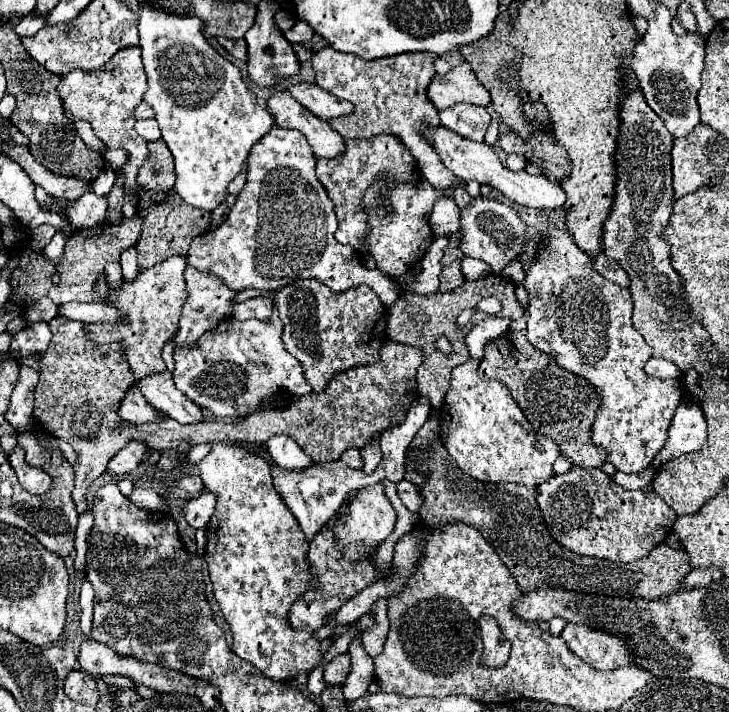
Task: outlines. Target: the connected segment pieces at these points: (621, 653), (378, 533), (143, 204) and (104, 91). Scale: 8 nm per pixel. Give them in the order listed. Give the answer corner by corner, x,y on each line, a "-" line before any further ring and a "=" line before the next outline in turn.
572,623
566,625
560,637
566,641
572,653
576,653
580,659
596,669
616,669
620,665
632,663
630,647
620,637
=
376,483
372,487
358,489
356,495
352,495
344,507
336,509
336,513
328,521
328,529
334,533
336,543
340,547
340,553
348,563
372,561
378,547
394,533
396,517
398,517
396,509
388,501
388,497
384,493
384,485
=
144,191
144,199
140,199
140,207
136,207
136,213
144,219
142,237
140,243
136,243
138,265
142,269
154,267
174,255
186,257
190,241
196,235
204,235
210,229
208,223
212,221
210,211
202,211
187,205
184,201
180,201
178,195
172,195
172,191
160,191
160,193
=
126,47
118,51
102,69
96,71
82,71
74,69
62,77
58,85
58,95
62,99
64,111
72,113
78,119
86,119
92,125
94,135
106,143
110,149
126,149
130,155
128,165
124,165
126,183
136,183
136,173
144,159
148,157
148,143
134,131
136,119
134,109
142,101
146,91
146,73
140,57
140,47

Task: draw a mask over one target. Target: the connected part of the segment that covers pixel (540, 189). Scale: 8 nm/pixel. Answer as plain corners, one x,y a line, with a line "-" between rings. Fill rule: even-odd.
426,125
426,129
422,129
426,139
430,141
430,145
436,149
438,157
444,161
444,165
460,179
464,179
466,183
468,181
478,181
478,183
486,183
498,191
502,191
502,195
506,195
508,199
520,203
520,205
528,205
528,207
534,207
542,213
548,213
548,211
554,211
554,209
560,209
562,203
566,201
566,195
564,191
558,187
556,181
550,181
548,177
540,177
540,175
528,175
524,171
510,171
506,167
502,167
496,151
488,145
488,143
476,143
476,141
470,141
470,139
464,139
456,133
452,133
450,129
438,125

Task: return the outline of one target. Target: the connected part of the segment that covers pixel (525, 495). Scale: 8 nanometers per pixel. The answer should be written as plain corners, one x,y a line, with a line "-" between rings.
434,439
426,449
420,449
414,453
414,449
410,453
406,453
408,463
414,463
414,469
422,473
424,483
418,487
420,495
424,499
422,507
420,507
420,517
422,523
428,529
440,529
452,523
466,523
470,527
476,527
480,531
480,535
494,547
494,551
500,555
502,563
506,567
510,567
514,579
520,583
520,587
524,587
526,591
536,591
542,585
546,587
556,587
556,589
566,589
566,591
578,591
578,593
602,593
602,595
612,595
612,597
644,597
644,599
660,599
672,591
682,589
682,579
688,571
692,571
690,563
688,563
688,553
678,549
672,551
672,547
660,543
656,545
644,559
632,561
632,563
612,563
606,559
594,559
594,557
584,557
578,555
566,547
562,547
548,531
542,511
536,503
536,495
538,495
538,487
536,485
522,485
522,483
484,483
478,481
466,473
460,471
460,467
454,463
454,459
448,455
448,451
444,449
444,445
440,443
440,439

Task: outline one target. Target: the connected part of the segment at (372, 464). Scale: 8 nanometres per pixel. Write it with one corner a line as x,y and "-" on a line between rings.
366,443
366,445
360,449
360,455
362,455
362,461
364,461
364,467
362,467
364,473
372,473
372,471
378,467
380,459
382,459
378,445
372,445
372,443

